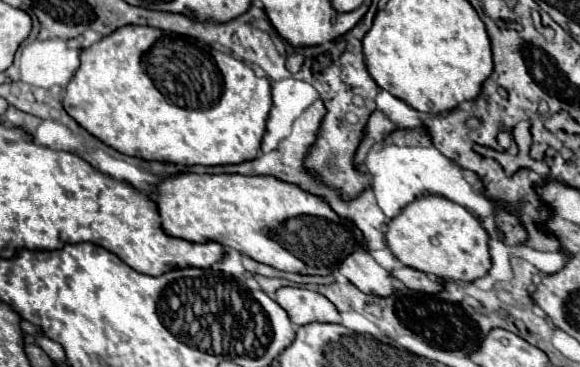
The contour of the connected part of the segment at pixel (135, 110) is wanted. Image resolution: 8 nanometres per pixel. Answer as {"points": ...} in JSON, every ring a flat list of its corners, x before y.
{"points":[[125,25,125,27,115,29,111,35,103,37,101,41,97,41,91,47,81,51,81,65,79,65,77,73,73,75,73,79,69,81,69,85,65,87,63,107,85,131,89,131,93,137,97,137,99,141,103,141,105,145,113,147,119,153,125,153,131,157,141,157,147,161,165,161,165,163,209,167,209,165,243,163,243,161,251,161,257,157,259,147,261,147,261,137,265,133,265,119,267,119,267,113,271,109,271,91,267,95,267,85,269,85,269,81,265,77,257,77,253,73,253,69,249,69,243,61,239,61,231,55,225,55,225,53,213,49,211,45,201,43,193,37,161,31,161,29,147,27,147,25]]}

